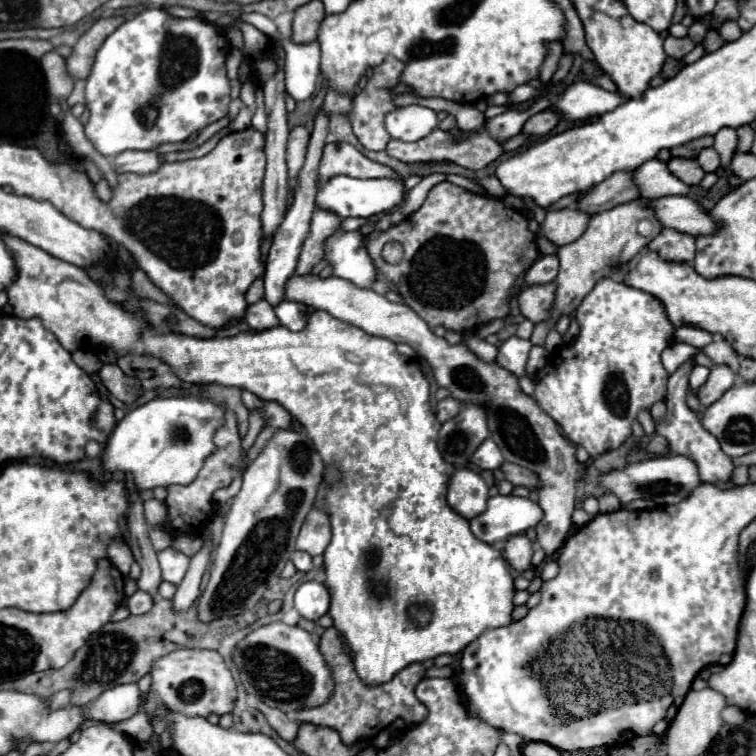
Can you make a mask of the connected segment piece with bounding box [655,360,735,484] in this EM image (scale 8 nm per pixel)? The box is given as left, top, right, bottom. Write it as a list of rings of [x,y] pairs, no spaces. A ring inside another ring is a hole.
[[[685,362],[683,366],[679,366],[671,376],[669,376],[669,384],[667,384],[667,414],[663,416],[663,420],[659,420],[655,424],[655,434],[657,436],[663,436],[667,440],[667,446],[669,446],[669,452],[673,454],[679,454],[679,456],[685,456],[689,460],[695,462],[697,466],[697,472],[699,472],[699,478],[701,482],[709,482],[709,484],[715,484],[715,482],[729,482],[731,478],[731,472],[733,472],[733,462],[729,456],[725,456],[725,452],[721,452],[721,446],[717,444],[717,438],[713,434],[709,434],[699,418],[695,416],[695,412],[687,406],[685,402],[685,396],[687,396],[687,388],[689,388],[689,372],[693,368],[693,362]]]

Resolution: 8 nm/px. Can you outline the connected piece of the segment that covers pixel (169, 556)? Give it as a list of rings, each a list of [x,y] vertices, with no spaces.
[[[165,548],[165,550],[157,552],[157,556],[159,556],[161,570],[163,570],[163,580],[179,584],[189,568],[189,558],[173,548]]]

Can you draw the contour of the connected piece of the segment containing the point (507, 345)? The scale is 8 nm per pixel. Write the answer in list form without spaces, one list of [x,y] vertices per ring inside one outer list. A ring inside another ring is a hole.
[[[511,336],[509,340],[503,342],[503,346],[499,348],[497,354],[497,362],[507,368],[509,372],[513,372],[515,376],[529,376],[525,371],[525,365],[528,359],[528,354],[532,347],[530,340],[521,340],[517,336]]]

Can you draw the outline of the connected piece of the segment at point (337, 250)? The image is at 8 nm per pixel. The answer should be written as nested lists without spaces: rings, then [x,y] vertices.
[[[337,230],[325,242],[325,260],[333,266],[333,276],[345,278],[359,288],[371,288],[371,282],[377,278],[373,260],[363,244],[363,236],[359,230]]]

